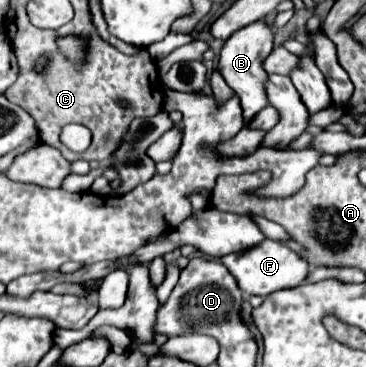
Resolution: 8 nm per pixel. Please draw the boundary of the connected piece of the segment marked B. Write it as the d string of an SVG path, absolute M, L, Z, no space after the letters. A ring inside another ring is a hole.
M260 18L260 20L252 22L250 26L234 32L222 46L220 60L218 60L218 72L226 78L228 86L240 98L240 104L242 104L242 110L244 110L244 122L250 120L250 116L260 112L264 106L268 106L266 92L264 92L266 72L262 70L262 60L272 52L272 48L274 48L272 40L274 40L274 34L272 34L270 26L266 24L264 18Z

